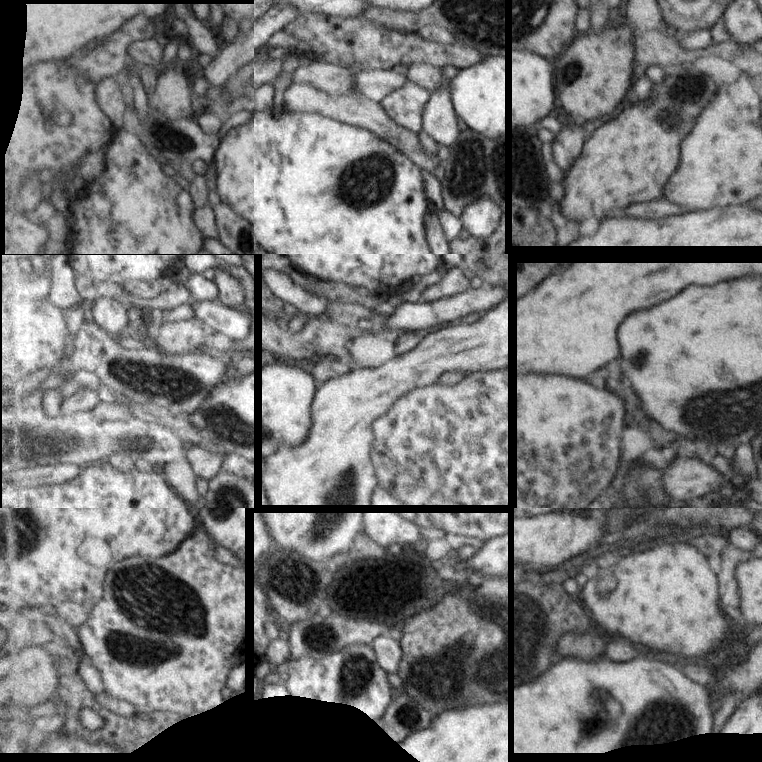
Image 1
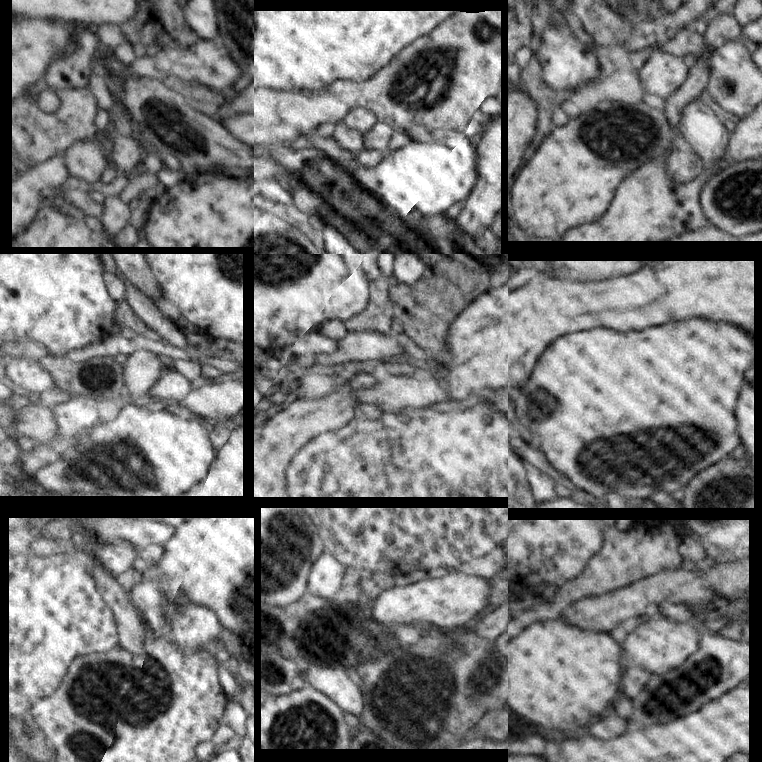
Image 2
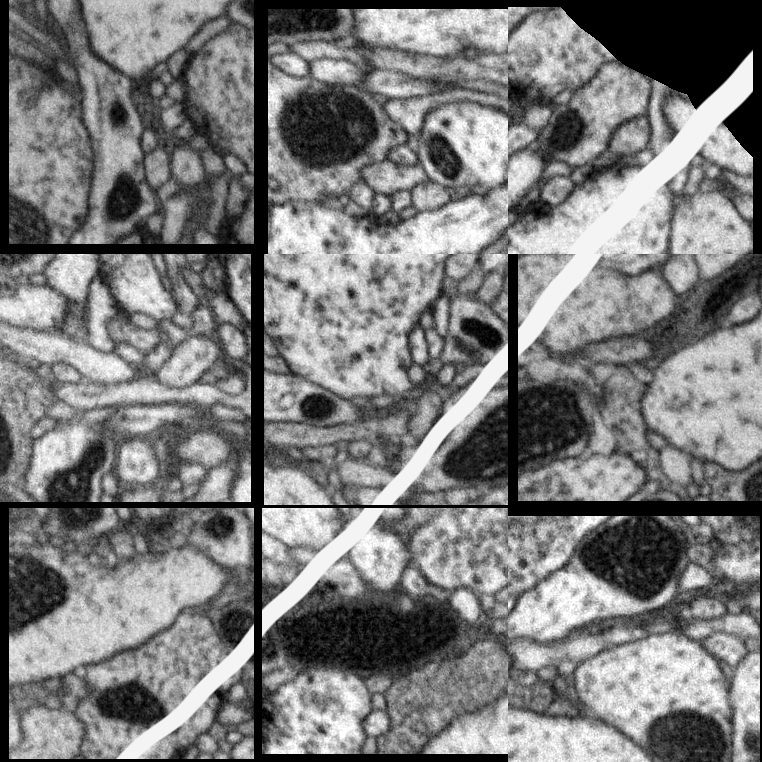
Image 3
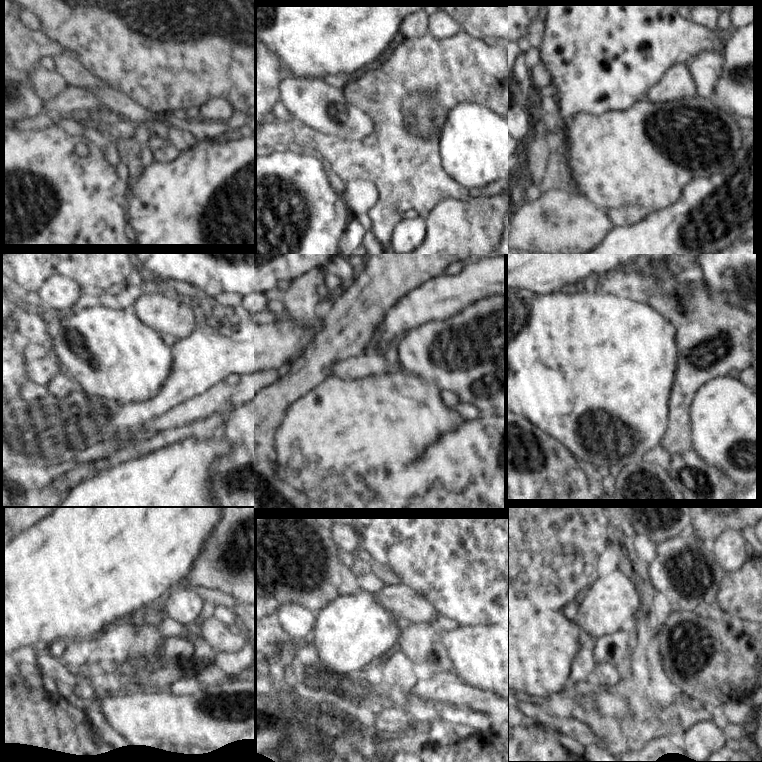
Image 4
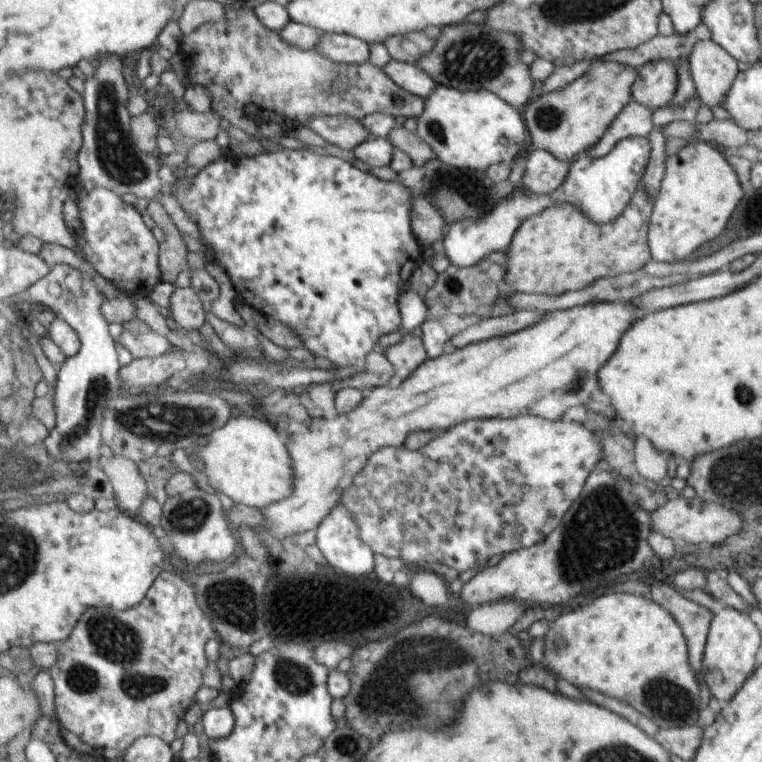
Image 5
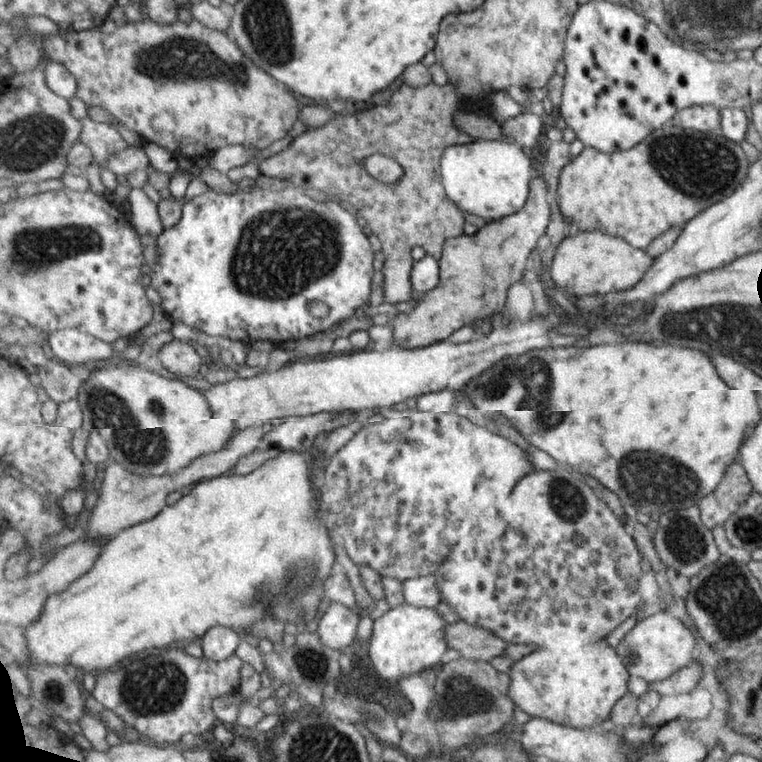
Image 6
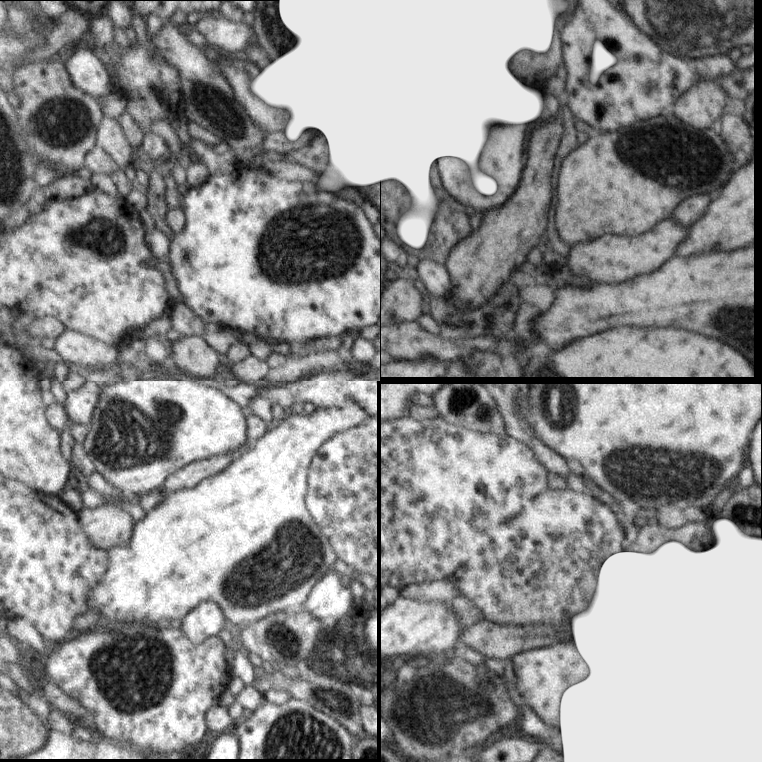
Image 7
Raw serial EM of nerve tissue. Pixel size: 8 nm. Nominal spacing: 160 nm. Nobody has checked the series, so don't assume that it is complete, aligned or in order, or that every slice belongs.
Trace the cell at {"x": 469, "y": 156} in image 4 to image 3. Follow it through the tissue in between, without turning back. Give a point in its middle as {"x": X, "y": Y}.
{"x": 466, "y": 143}

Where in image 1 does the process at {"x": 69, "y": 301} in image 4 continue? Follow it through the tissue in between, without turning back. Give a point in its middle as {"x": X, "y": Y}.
{"x": 111, "y": 314}

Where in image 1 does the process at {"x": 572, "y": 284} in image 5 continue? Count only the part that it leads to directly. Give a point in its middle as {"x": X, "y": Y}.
{"x": 626, "y": 162}

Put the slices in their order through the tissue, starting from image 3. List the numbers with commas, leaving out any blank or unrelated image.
3, 5, 1, 2, 7, 6, 4

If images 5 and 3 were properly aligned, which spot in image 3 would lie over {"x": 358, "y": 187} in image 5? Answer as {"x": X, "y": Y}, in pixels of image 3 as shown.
{"x": 376, "y": 231}

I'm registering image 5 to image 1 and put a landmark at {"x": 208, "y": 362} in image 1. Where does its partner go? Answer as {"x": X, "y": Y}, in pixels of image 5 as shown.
{"x": 171, "y": 399}

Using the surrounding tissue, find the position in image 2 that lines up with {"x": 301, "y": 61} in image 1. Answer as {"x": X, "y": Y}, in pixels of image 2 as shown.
{"x": 235, "y": 121}

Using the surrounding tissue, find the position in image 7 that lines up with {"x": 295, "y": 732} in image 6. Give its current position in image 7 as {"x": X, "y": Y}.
{"x": 281, "y": 729}

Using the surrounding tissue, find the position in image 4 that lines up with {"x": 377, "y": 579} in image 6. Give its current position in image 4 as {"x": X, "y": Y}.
{"x": 340, "y": 546}

